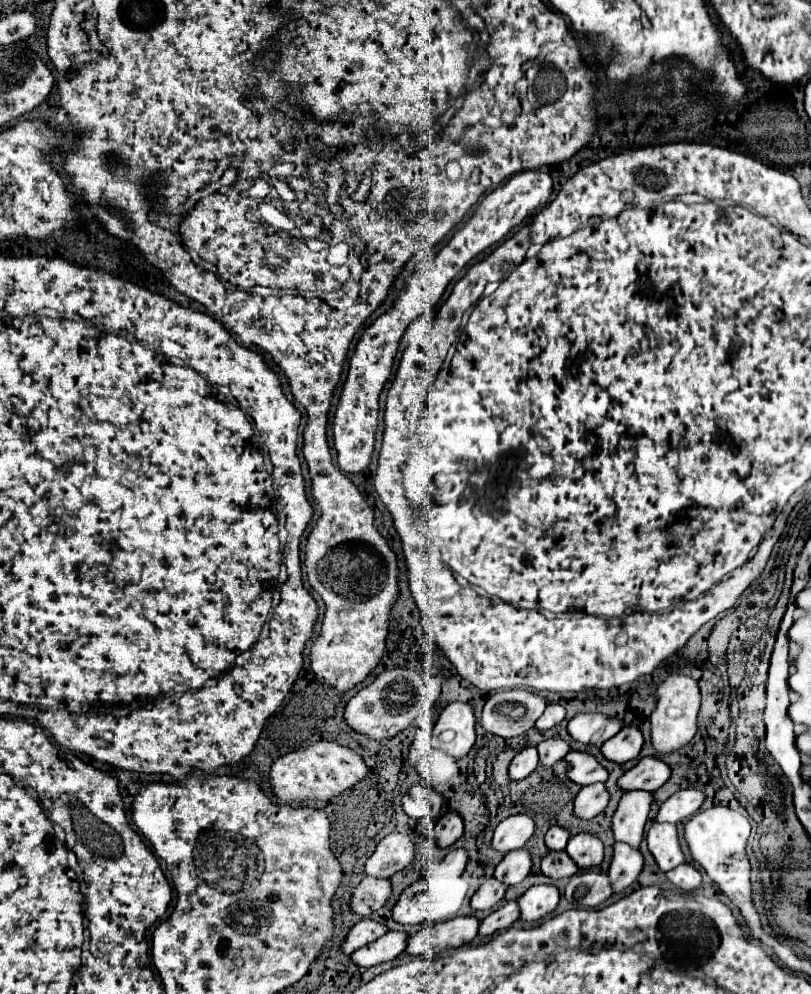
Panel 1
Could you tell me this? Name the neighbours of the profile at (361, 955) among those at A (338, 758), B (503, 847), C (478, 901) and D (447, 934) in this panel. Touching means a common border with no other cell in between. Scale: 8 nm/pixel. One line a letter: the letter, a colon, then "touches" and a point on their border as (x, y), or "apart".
A: apart
B: apart
C: apart
D: touches (407, 944)

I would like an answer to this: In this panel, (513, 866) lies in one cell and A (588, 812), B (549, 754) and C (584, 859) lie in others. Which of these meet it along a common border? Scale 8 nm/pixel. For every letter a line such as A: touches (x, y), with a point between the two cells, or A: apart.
A: apart
B: apart
C: apart

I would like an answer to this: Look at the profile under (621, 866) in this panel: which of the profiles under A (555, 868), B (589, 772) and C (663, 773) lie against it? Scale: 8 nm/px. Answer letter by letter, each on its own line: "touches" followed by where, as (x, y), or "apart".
A: apart
B: apart
C: apart

